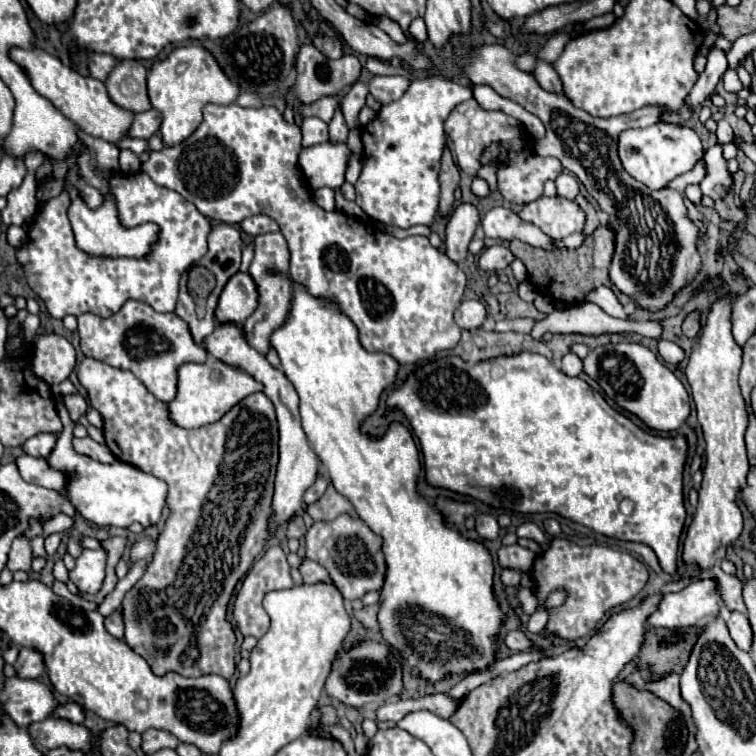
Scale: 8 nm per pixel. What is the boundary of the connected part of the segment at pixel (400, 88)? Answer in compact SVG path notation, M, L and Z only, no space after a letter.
M393 74L393 76L375 76L369 82L369 92L379 104L389 104L393 100L399 100L403 92L407 90L409 80L405 76Z

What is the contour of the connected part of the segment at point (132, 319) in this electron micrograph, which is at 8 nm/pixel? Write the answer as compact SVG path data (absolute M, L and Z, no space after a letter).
M129 300L123 308L109 316L101 318L95 314L81 314L79 318L79 336L81 350L85 356L101 360L113 368L133 372L147 390L161 402L171 402L177 392L177 368L187 362L205 362L205 348L197 346L189 334L187 324L177 314L155 312L149 304Z

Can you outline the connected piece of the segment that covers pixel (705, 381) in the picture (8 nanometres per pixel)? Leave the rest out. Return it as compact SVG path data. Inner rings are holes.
M721 296L717 302L711 304L707 320L701 328L701 334L693 346L689 364L685 368L707 448L705 472L699 488L699 504L685 538L683 558L685 562L695 562L701 568L709 568L721 562L725 558L727 546L737 540L743 530L743 516L737 506L737 492L745 486L745 478L749 472L749 458L743 440L749 426L749 412L737 384L743 348L735 342L731 334L733 302L735 296Z

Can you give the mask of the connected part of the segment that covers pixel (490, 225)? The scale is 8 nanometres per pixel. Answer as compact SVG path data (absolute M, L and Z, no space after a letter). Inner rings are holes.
M497 206L491 208L485 216L483 216L483 232L487 238L499 238L499 240L521 240L525 244L531 244L535 248L545 248L545 250L555 250L555 246L551 244L553 240L549 236L545 236L535 224L531 222L523 222L519 218L519 214L515 214L509 208Z

